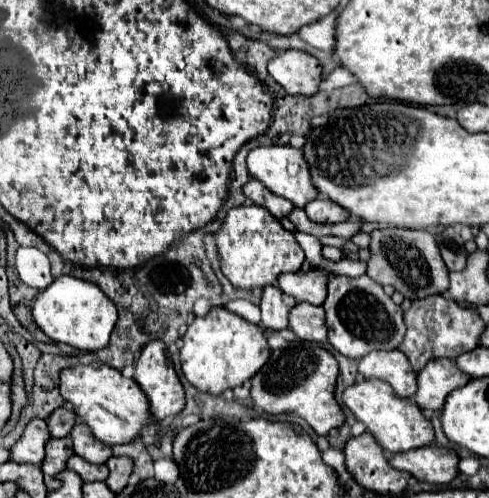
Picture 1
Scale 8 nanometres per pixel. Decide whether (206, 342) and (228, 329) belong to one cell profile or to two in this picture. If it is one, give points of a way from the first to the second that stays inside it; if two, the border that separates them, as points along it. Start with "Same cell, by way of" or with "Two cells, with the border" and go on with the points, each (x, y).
Same cell, by way of (217, 335)

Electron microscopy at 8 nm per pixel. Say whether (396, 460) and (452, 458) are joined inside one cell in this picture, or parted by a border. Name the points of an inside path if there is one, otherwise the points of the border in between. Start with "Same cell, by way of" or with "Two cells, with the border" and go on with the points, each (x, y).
Same cell, by way of (406, 464)

